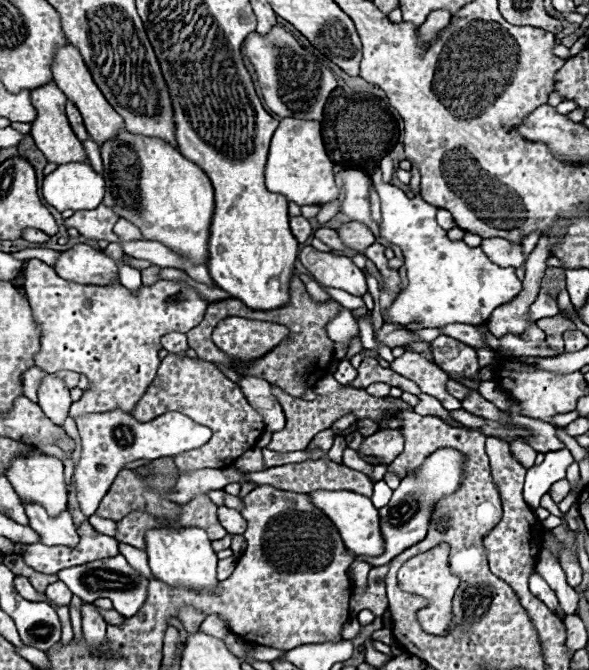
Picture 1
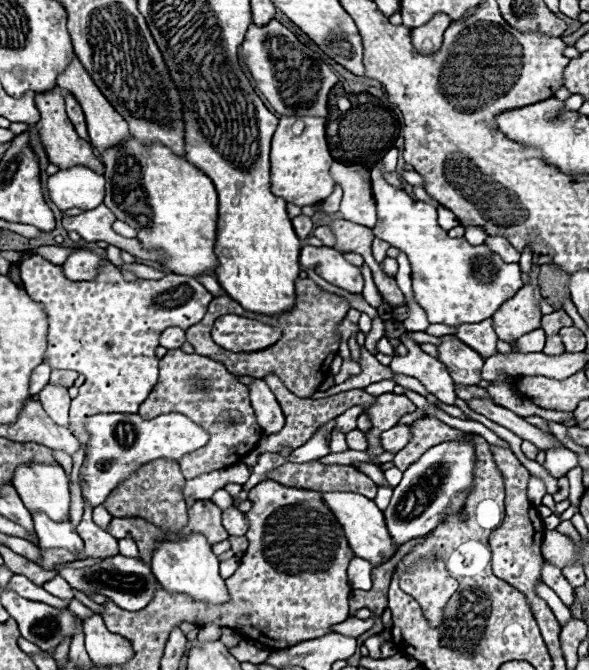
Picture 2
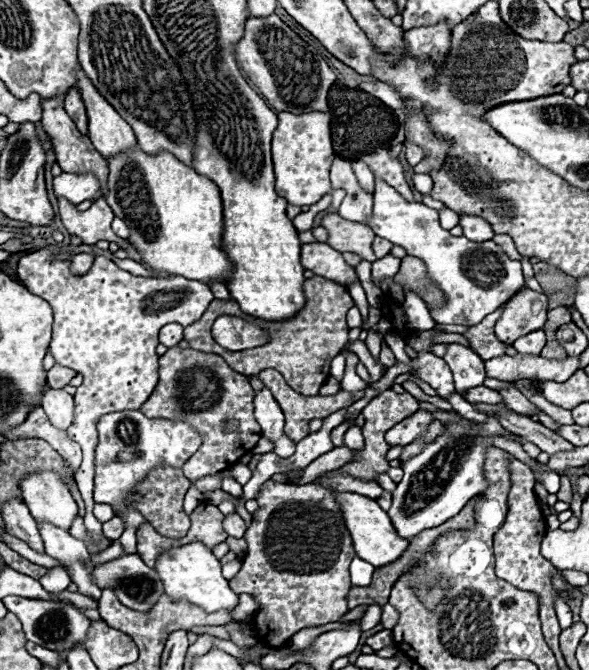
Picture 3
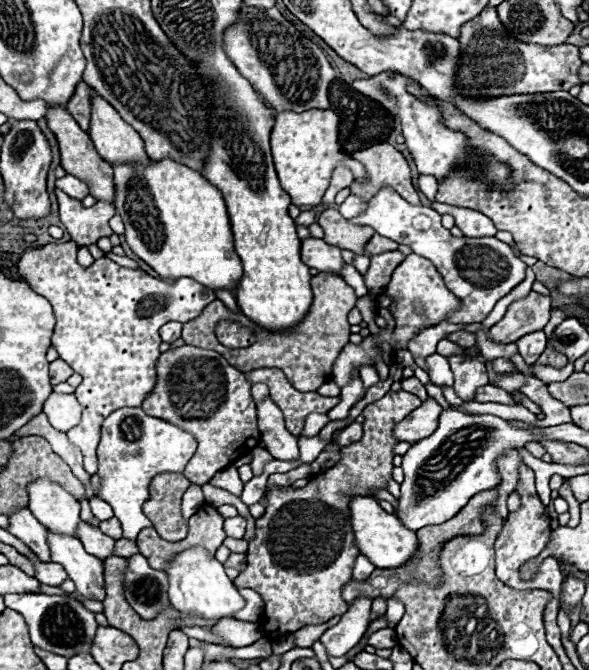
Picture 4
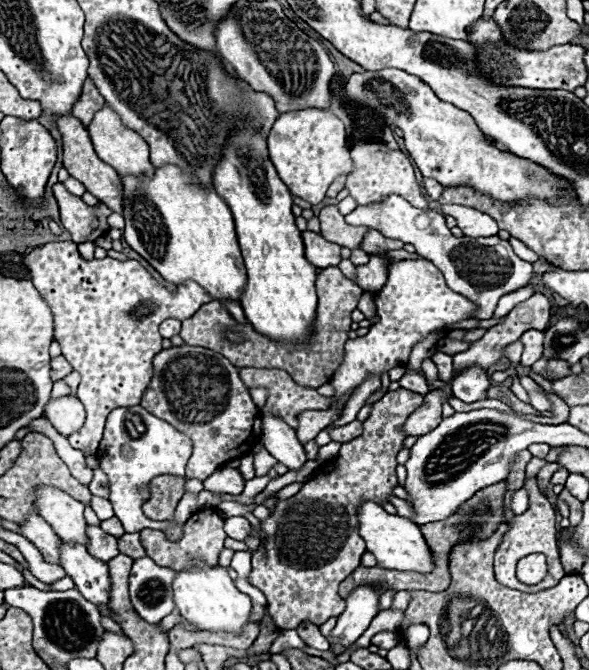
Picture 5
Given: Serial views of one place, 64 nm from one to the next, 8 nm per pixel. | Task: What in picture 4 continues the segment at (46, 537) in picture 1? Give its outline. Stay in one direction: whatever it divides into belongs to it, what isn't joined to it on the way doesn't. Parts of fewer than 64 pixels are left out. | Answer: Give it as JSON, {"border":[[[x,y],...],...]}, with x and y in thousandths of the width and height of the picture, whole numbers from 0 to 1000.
{"border":[[[81,791],[81,815],[88,839],[105,842],[129,872],[129,881],[160,896],[177,896],[177,842],[163,830],[149,827],[139,809],[115,797],[95,797]]]}

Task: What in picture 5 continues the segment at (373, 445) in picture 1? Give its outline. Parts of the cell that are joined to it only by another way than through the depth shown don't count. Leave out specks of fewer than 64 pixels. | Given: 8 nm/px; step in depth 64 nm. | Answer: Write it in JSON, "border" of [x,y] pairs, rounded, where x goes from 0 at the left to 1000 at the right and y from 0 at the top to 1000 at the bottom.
{"border":[[[730,582],[720,591],[720,603],[686,630],[686,645],[693,645],[693,651],[720,651],[720,645],[733,645],[750,627],[750,594],[761,594],[754,582]]]}

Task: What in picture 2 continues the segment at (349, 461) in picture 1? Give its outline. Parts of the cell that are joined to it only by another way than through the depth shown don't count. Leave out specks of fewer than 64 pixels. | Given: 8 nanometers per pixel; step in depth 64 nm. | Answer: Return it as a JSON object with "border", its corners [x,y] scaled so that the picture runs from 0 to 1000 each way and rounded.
{"border":[[[598,690],[598,696],[604,701],[615,701],[618,707],[625,707],[625,713],[632,713],[638,722],[655,722],[655,713],[652,707],[642,701],[638,693],[628,693],[628,690]]]}

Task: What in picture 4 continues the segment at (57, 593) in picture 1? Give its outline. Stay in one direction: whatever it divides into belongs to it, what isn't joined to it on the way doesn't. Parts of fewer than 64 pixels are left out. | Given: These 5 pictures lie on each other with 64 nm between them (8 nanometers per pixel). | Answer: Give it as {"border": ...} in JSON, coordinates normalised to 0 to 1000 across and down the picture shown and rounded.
{"border":[[[58,839],[58,845],[61,845],[61,863],[78,875],[102,875],[115,863],[109,848],[95,839],[81,839],[81,842]]]}

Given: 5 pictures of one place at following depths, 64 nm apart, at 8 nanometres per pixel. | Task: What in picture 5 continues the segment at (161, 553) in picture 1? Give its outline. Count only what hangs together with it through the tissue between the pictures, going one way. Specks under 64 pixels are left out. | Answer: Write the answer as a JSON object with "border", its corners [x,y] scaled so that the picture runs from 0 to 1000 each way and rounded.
{"border":[[[333,839],[323,851],[299,854],[292,869],[295,878],[295,901],[302,913],[340,940],[384,940],[384,943],[407,943],[414,931],[421,931],[428,899],[418,887],[411,887],[397,866],[387,860],[384,848],[377,845],[350,845]]]}

